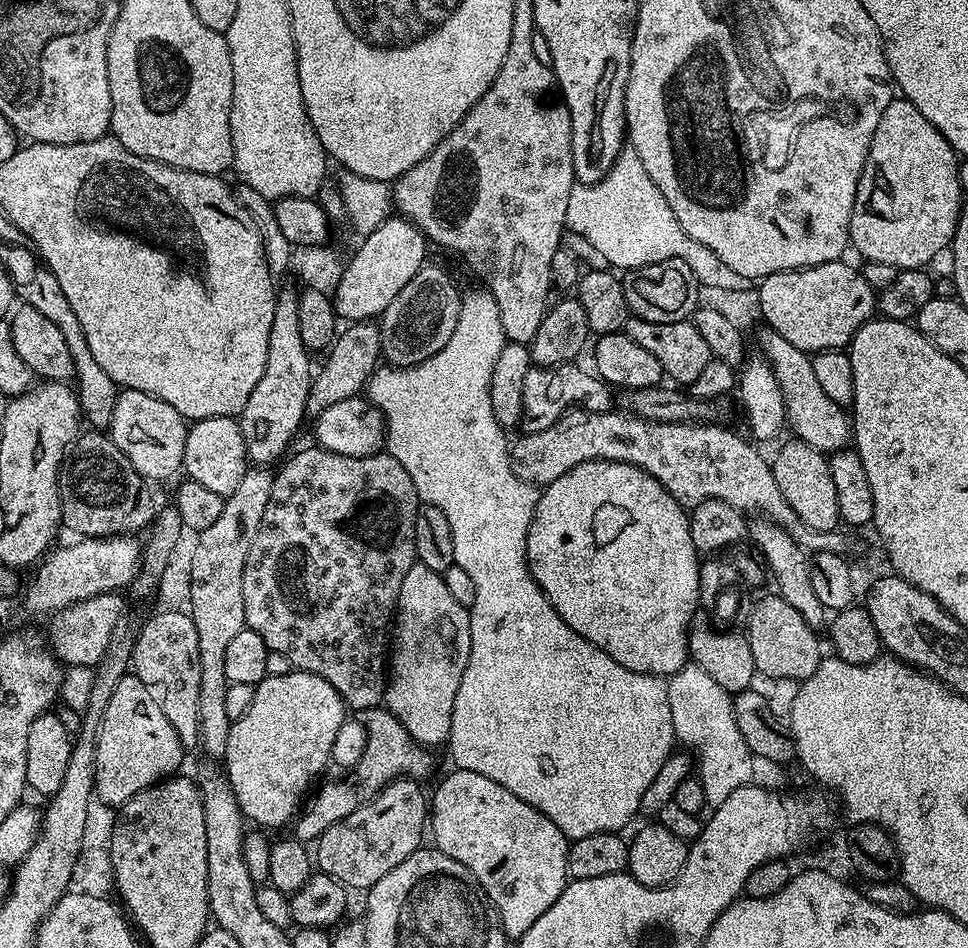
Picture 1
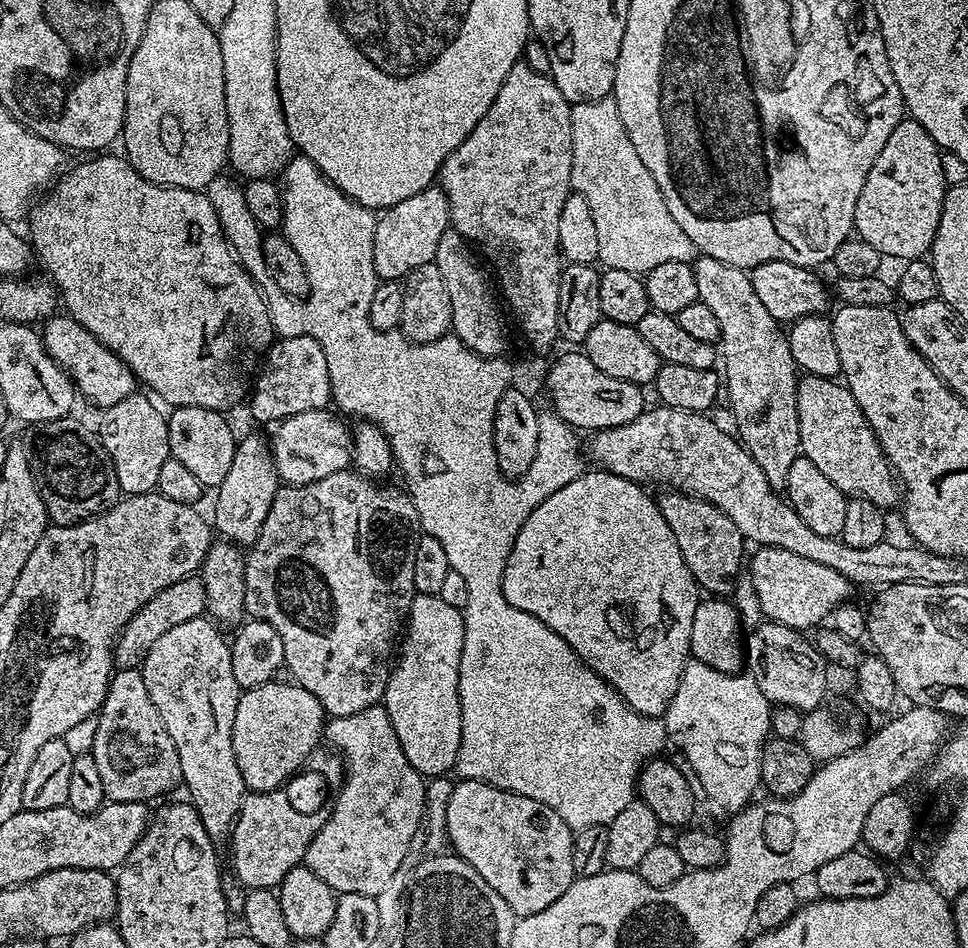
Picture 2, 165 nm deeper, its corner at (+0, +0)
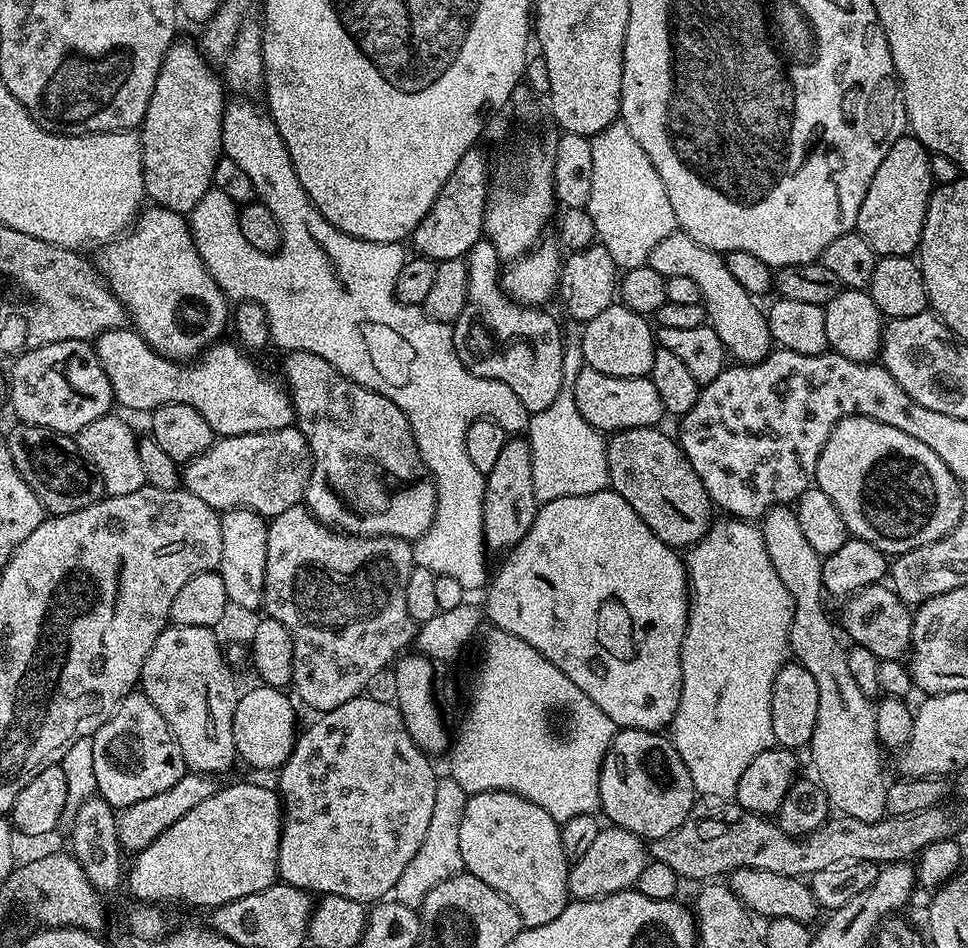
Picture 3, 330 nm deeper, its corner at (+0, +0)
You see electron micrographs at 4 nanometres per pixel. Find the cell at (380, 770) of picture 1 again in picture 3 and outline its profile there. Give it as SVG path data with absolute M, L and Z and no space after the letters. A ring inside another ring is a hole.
M232 784L229 788L217 787L215 794L206 798L206 802L194 806L194 810L190 810L190 814L178 818L178 822L174 822L174 826L170 826L170 830L162 830L162 834L158 834L158 838L154 838L154 842L150 842L150 846L146 846L141 852L135 853L131 857L132 865L129 868L127 865L126 868L126 888L128 884L129 890L137 896L135 899L145 904L160 906L164 904L163 900L177 900L180 904L193 904L194 907L205 908L205 910L229 904L231 900L246 898L246 894L258 894L258 890L266 890L278 880L276 863L278 862L281 823L282 805L279 795L273 789L271 792L270 789L263 788L260 784Z

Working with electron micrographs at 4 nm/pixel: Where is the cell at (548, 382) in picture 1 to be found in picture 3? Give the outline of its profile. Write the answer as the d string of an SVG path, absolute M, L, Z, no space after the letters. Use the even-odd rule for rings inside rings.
M585 366L570 381L570 387L574 394L574 402L578 402L578 414L582 414L582 418L586 418L586 422L590 422L590 426L594 426L599 432L605 434L630 430L631 428L654 428L661 423L659 420L665 419L666 416L662 406L662 397L648 376L614 378L610 374L602 374L598 370Z

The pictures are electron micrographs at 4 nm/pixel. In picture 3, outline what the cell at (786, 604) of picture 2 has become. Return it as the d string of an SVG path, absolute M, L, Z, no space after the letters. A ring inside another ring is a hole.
M882 582L871 584L849 597L843 604L845 606L840 620L838 616L838 622L841 629L846 634L848 632L853 643L870 650L880 661L900 660L909 653L912 638L912 612L909 605L901 602L889 585Z

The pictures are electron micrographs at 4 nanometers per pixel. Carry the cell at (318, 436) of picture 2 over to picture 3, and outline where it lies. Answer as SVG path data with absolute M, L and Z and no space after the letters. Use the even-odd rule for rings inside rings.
M293 426L274 432L255 432L241 436L221 436L198 458L182 468L182 484L194 498L202 498L206 506L226 513L232 508L248 508L265 518L282 514L282 510L297 507L303 501L312 473L312 451L300 429Z

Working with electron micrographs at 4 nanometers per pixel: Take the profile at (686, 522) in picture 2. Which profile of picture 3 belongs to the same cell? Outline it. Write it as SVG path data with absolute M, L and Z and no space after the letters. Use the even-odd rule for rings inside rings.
M659 427L631 428L621 432L613 432L607 437L608 446L608 482L611 491L617 492L630 506L634 506L634 514L662 538L671 548L687 550L708 533L714 523L714 505L708 496L706 486L702 486L702 478L690 466L686 454L681 450L679 443L672 440L666 433L660 432Z

